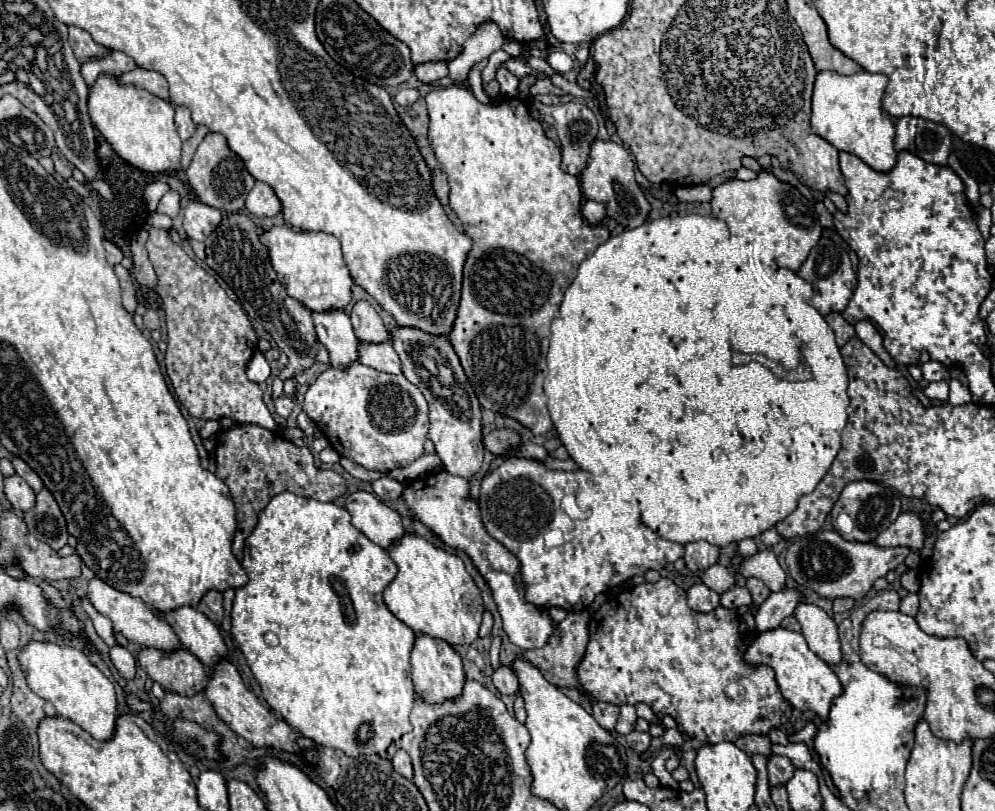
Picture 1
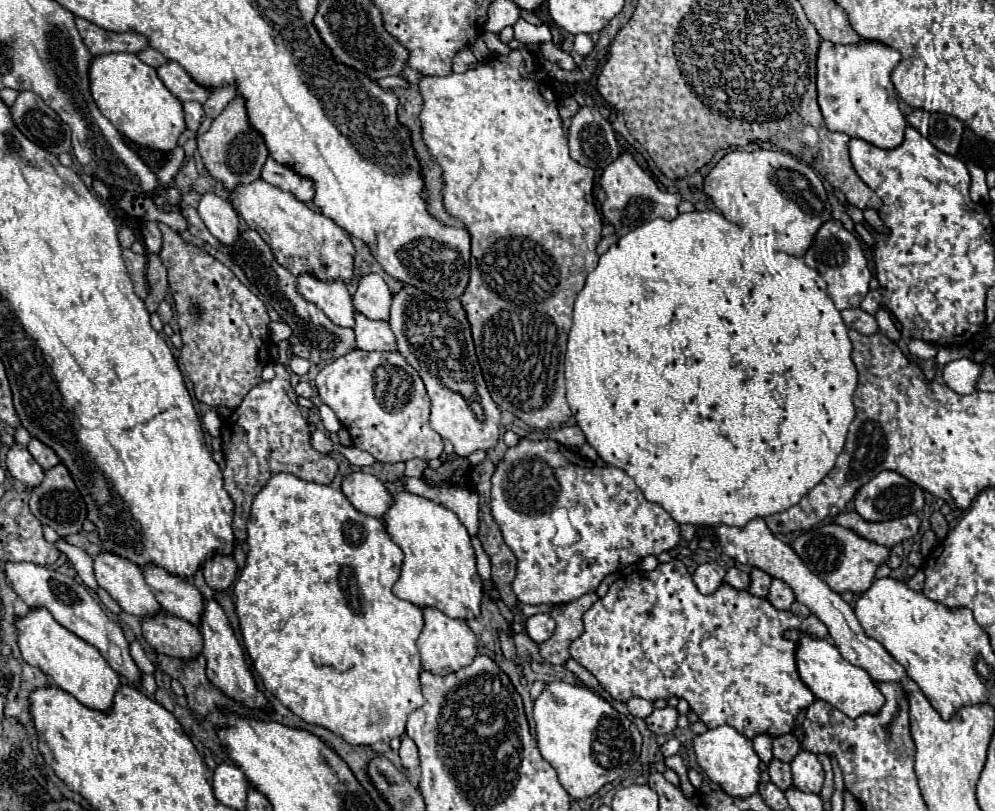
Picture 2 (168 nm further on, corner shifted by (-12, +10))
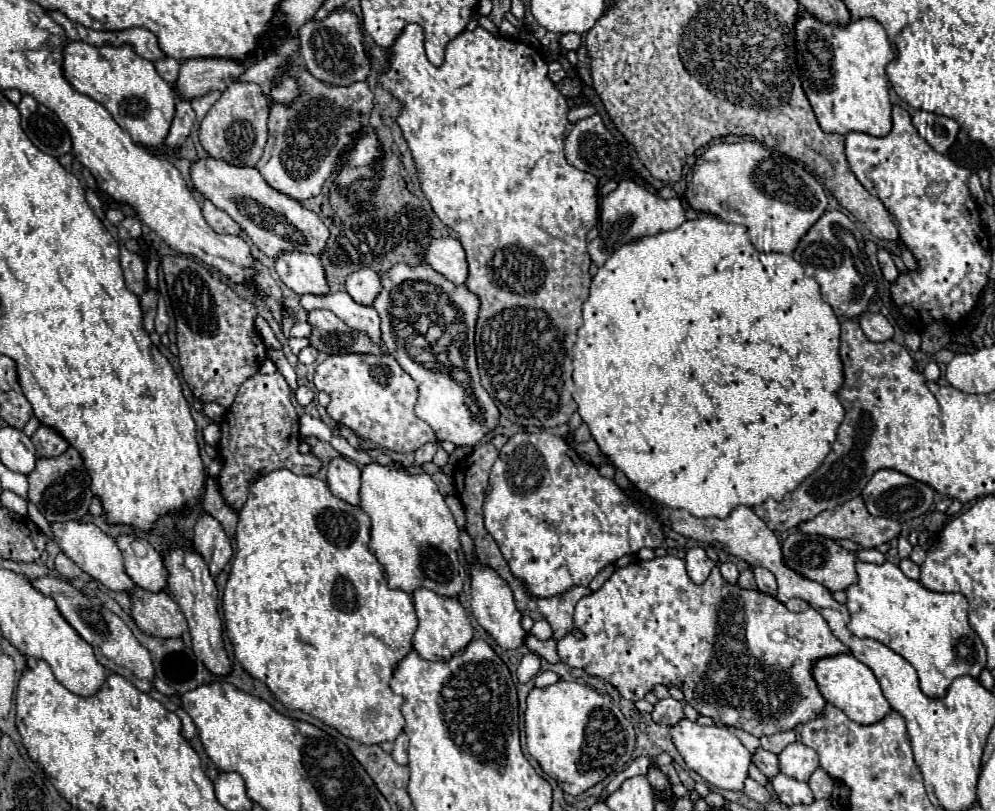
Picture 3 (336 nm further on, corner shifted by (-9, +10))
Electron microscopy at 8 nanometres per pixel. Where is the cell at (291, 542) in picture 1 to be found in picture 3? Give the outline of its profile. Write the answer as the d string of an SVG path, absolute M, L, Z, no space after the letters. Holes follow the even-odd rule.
M276 469L272 473L266 473L250 485L248 499L238 515L236 559L232 561L228 583L224 587L222 609L224 609L224 619L226 619L226 633L232 641L236 659L254 679L264 681L268 689L274 693L274 697L282 701L284 707L306 711L318 717L322 723L338 729L344 737L356 739L364 745L374 745L374 743L394 741L404 729L404 717L400 711L402 699L390 691L388 681L398 661L402 661L412 651L412 637L418 627L418 619L414 613L412 597L400 589L390 589L386 585L384 567L370 553L368 541L370 541L370 517L360 507L348 505L346 501L340 501L338 497L334 497L324 481L310 477L310 475L294 475L288 469Z

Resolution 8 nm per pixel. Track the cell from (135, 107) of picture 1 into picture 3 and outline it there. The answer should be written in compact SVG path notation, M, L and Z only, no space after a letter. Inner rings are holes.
M68 41L62 57L62 73L66 81L94 101L102 103L114 121L132 135L132 141L144 147L156 147L170 131L176 95L172 87L156 73L152 61L134 53L132 45L88 45L84 41Z

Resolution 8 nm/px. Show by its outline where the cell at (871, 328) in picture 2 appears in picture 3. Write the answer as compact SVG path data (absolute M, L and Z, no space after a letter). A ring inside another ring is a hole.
M864 313L860 317L860 327L864 331L864 335L874 341L874 343L880 343L880 341L888 341L892 339L894 335L894 329L892 325L888 323L888 319L880 313Z

